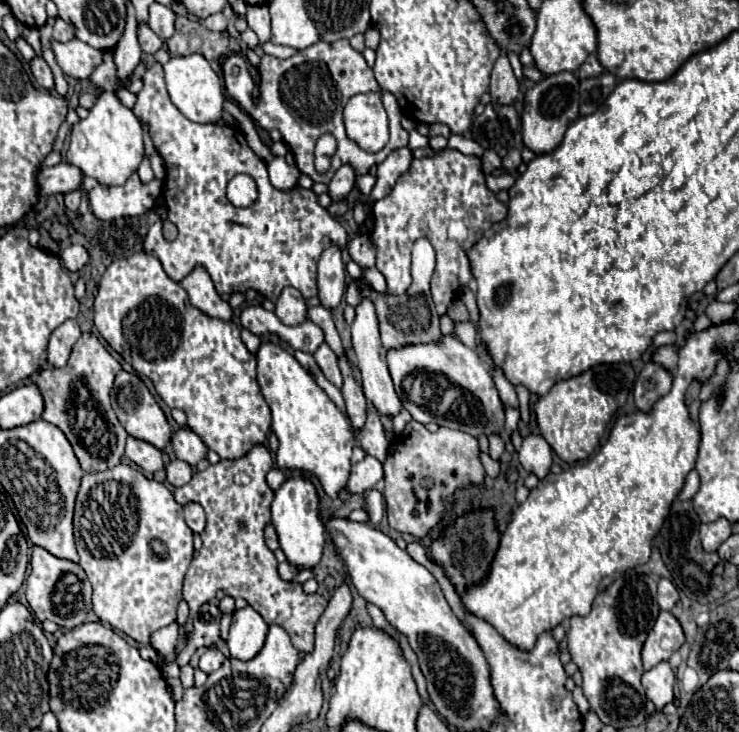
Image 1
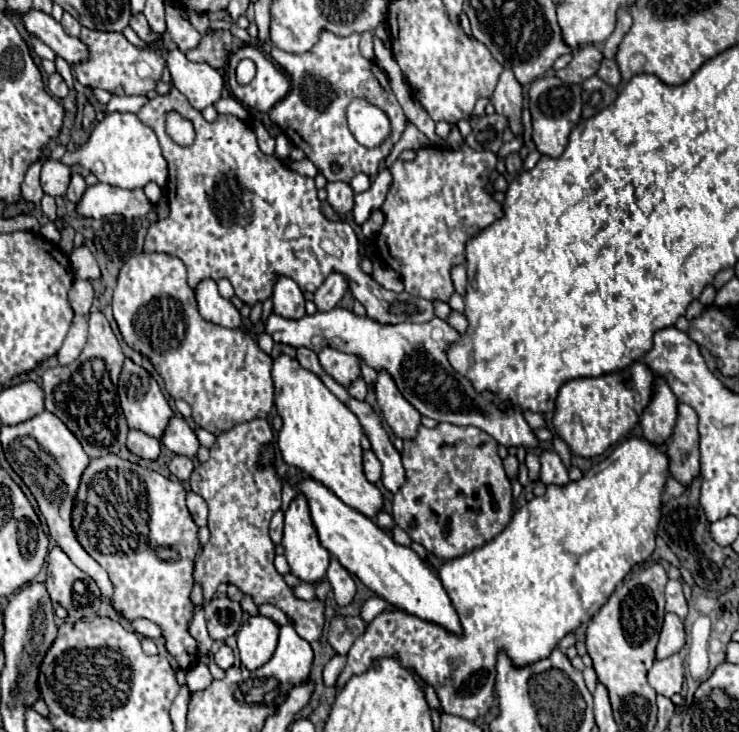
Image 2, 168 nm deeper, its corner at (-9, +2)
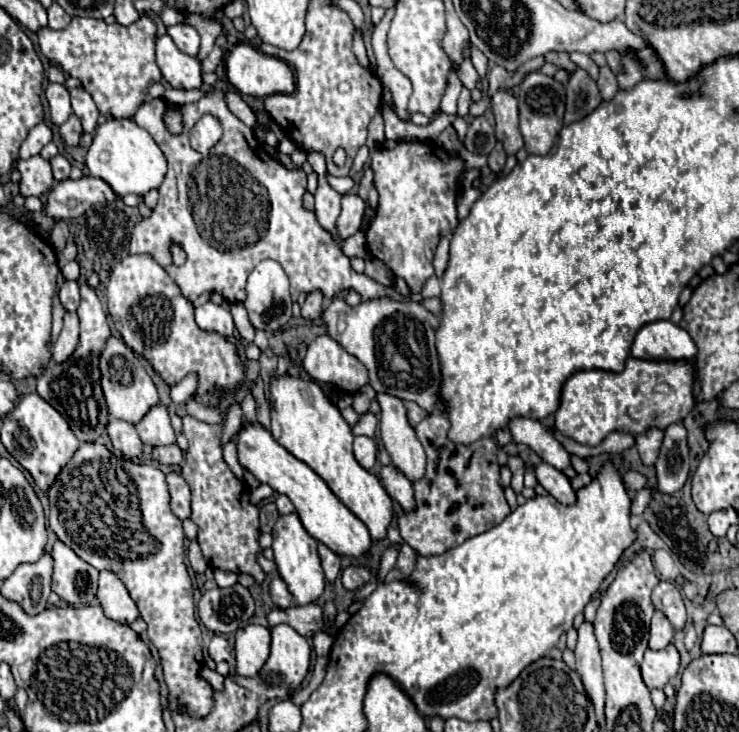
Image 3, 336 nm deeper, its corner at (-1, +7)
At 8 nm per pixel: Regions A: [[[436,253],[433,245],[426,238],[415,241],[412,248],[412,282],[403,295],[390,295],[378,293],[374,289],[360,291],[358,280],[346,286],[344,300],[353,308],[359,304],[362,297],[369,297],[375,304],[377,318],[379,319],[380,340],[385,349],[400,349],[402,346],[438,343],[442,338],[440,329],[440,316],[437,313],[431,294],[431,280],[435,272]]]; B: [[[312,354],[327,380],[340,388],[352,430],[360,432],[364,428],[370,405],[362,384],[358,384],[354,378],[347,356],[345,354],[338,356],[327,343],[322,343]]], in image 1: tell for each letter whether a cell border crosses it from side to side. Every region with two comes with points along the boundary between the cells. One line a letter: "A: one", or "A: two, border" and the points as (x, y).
A: one
B: two, border (338, 356), (337, 363), (341, 375), (341, 387)

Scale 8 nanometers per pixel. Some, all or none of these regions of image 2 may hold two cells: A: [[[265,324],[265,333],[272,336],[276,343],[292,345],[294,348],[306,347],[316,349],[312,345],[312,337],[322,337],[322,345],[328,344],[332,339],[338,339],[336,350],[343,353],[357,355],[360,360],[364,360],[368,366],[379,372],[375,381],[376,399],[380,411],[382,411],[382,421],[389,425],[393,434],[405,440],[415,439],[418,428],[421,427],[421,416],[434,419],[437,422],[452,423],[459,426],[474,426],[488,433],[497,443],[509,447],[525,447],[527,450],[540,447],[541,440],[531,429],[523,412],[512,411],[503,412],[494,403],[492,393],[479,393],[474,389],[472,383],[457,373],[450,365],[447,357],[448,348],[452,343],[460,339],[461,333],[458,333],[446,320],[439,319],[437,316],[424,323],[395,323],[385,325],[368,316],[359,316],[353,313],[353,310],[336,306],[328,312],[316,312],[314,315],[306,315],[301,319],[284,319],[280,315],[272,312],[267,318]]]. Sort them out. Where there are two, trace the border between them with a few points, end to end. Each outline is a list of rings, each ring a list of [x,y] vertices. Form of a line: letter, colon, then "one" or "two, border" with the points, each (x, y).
A: two, border (378, 371), (382, 369), (389, 375), (397, 390), (421, 415)

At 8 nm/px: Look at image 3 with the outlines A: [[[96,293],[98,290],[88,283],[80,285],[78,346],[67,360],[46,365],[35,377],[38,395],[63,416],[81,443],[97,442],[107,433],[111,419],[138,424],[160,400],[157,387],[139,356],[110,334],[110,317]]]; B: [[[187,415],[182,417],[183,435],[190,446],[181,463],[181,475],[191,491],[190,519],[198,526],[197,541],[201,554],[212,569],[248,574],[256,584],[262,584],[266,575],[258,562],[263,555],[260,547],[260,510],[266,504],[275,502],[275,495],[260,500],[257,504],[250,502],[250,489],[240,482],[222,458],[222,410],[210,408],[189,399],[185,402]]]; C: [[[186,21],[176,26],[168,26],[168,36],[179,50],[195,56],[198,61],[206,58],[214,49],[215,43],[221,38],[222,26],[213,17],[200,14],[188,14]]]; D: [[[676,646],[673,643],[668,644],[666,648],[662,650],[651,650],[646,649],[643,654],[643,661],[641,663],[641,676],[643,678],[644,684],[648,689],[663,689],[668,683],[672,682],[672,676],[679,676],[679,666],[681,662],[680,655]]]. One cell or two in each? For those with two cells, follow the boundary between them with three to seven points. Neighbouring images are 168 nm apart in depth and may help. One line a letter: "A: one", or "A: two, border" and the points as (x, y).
A: two, border (110, 334), (107, 337), (105, 348), (99, 357), (99, 368), (101, 390), (111, 418)
B: two, border (187, 415), (189, 414), (209, 423), (219, 423)
C: two, border (185, 21), (197, 31), (200, 38), (196, 56)
D: one

